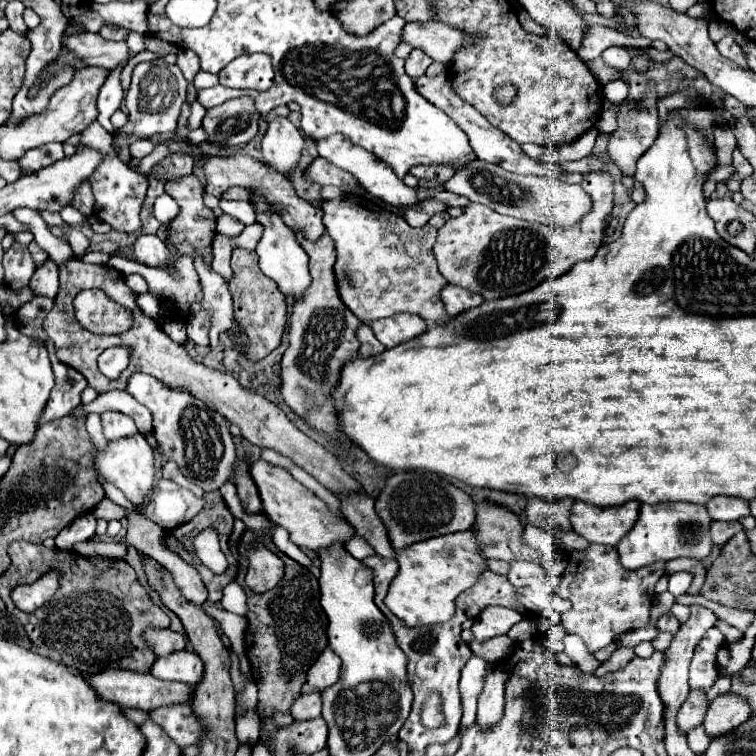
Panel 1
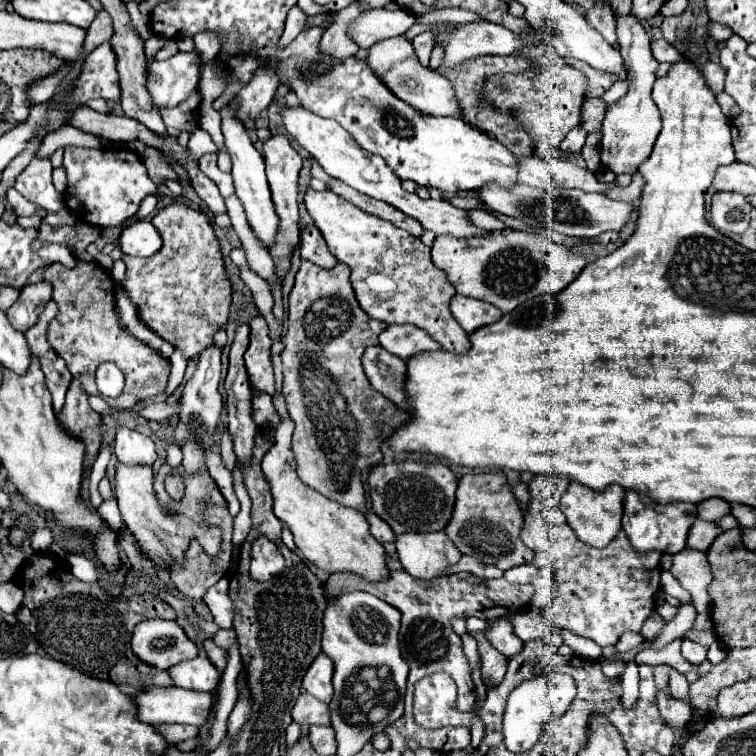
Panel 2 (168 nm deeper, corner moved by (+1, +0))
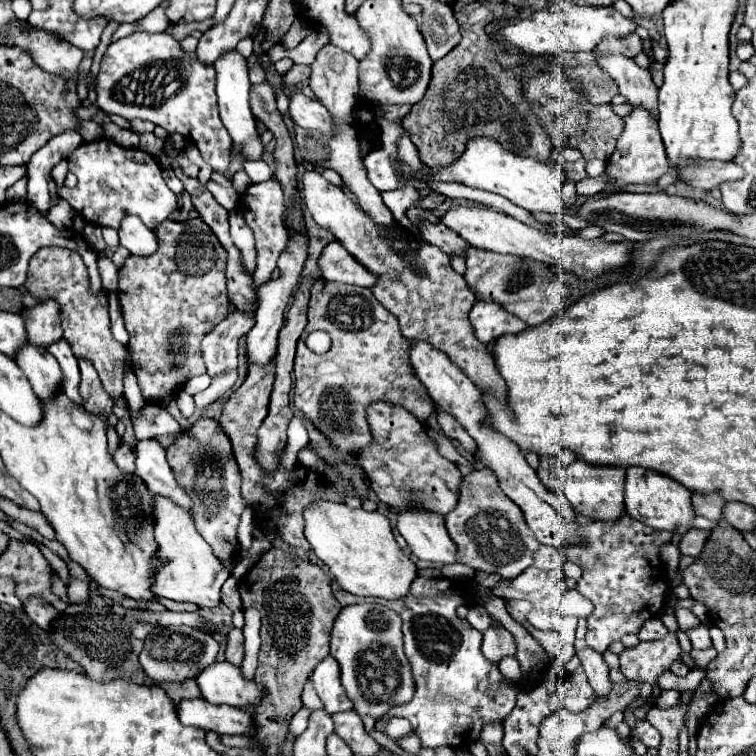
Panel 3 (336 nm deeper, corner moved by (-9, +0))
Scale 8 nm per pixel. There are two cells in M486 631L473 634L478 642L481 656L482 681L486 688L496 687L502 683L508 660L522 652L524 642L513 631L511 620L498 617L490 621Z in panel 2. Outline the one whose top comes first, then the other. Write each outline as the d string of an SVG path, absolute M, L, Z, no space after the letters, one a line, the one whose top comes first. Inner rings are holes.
M505 616L498 617L488 624L486 629L488 641L496 651L505 655L505 659L510 660L512 656L522 652L524 642L514 633L511 620L505 619Z
M487 632L473 634L476 642L478 642L478 652L481 656L481 672L482 681L486 688L496 687L502 683L506 673L508 660L505 655L500 654L487 638Z

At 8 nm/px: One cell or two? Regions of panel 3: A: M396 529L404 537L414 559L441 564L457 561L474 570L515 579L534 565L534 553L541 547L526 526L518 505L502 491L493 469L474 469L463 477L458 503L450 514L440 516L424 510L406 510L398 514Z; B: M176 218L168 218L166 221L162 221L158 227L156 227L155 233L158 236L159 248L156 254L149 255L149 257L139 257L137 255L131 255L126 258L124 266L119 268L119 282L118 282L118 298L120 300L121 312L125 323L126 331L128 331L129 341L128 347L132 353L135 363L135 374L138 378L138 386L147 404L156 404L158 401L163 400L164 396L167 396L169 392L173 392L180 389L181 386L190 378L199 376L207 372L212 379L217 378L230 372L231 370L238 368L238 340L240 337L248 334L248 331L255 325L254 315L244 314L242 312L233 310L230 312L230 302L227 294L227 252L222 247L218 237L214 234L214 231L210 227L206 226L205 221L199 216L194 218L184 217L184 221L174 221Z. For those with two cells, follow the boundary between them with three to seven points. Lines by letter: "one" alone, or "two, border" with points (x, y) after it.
A: two, border (445, 516), (447, 533), (457, 548), (459, 561)
B: two, border (229, 311), (200, 342), (200, 354), (207, 371)

